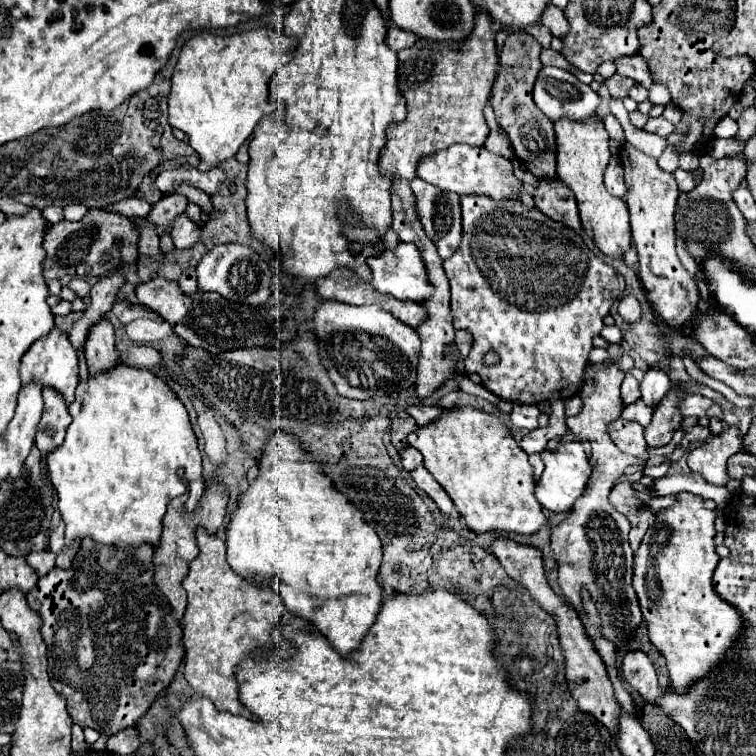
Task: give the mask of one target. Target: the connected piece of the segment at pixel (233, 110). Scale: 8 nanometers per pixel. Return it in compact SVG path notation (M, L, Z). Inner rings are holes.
M253 29L241 35L225 35L225 37L201 33L185 43L171 81L169 123L171 127L177 127L187 133L189 145L201 157L199 163L201 171L207 171L217 163L235 157L243 141L249 139L251 133L255 131L257 123L268 111L275 111L277 104L269 100L269 67L281 67L289 59L293 47L295 39L287 35L273 37L267 29Z

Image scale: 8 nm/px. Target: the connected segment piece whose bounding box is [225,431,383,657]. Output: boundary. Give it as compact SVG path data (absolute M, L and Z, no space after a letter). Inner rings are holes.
M277 431L269 441L257 477L237 503L237 513L229 523L225 545L227 563L237 575L243 575L243 579L253 585L259 583L275 589L285 601L287 611L311 623L339 655L349 657L359 649L363 635L375 623L383 603L383 589L377 581L381 541L375 529L363 521L361 511L333 489L331 481L311 461L311 455L285 431Z

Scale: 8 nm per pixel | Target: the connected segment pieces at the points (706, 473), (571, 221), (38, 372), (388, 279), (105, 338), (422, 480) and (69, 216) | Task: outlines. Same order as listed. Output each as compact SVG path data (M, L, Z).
M725 429L719 435L713 435L713 439L709 439L707 443L703 443L701 447L693 449L687 455L687 465L691 469L691 473L701 475L709 485L725 485L727 473L725 473L725 465L727 459L737 453L743 447L739 431L737 429Z
M561 181L541 183L535 189L535 205L549 219L559 221L565 227L581 233L581 221L575 197L571 195L571 191L567 191L567 187L563 187Z
M55 327L51 331L51 335L39 339L39 343L33 343L27 349L27 355L23 355L23 359L21 359L19 373L21 373L21 387L39 383L43 389L57 391L69 405L73 399L75 387L79 385L79 377L77 377L77 355L75 355L75 349L71 347L67 335Z
M399 243L395 249L387 249L379 257L369 257L367 265L369 265L371 273L373 273L371 285L377 291L381 291L381 293L393 295L395 299L423 303L423 301L427 301L435 293L435 285L427 277L425 261L423 261L419 249L413 243Z
M99 321L91 327L91 337L85 343L85 359L91 375L111 371L117 367L117 351L115 351L115 333L109 321Z
M423 465L417 467L417 469L411 473L411 477L415 479L417 487L423 489L423 491L425 491L425 493L427 493L427 495L437 503L437 507L441 509L443 515L453 517L453 503L451 503L449 495L443 491L443 487L439 487L439 483L431 477L431 473L429 473Z
M67 205L67 207L63 209L63 217L65 217L67 221L79 221L85 213L87 213L87 207L85 207L85 205Z

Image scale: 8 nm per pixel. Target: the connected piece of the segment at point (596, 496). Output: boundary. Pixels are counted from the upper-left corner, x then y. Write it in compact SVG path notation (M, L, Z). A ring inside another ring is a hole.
M613 363L591 365L591 375L587 375L587 383L579 393L583 401L583 409L575 417L567 417L569 431L581 441L587 439L591 443L589 463L593 467L591 483L587 483L585 495L581 495L579 503L571 509L569 517L553 529L551 549L555 553L559 565L559 587L563 597L575 607L583 609L583 589L589 591L591 601L595 603L601 617L601 635L611 641L615 647L627 647L631 643L633 631L641 625L643 615L639 609L639 601L635 589L631 585L633 579L633 549L629 547L629 519L615 511L609 503L609 491L617 483L617 479L631 465L643 465L643 457L633 457L621 453L609 437L609 423L621 417L623 399L621 399L621 381L625 373L613 367Z

